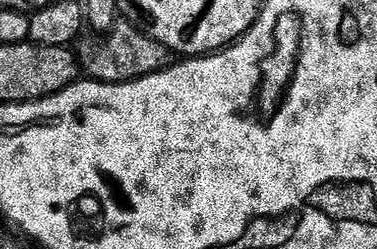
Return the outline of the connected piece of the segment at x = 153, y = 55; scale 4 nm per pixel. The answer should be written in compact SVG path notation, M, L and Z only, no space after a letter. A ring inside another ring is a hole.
M126 22L116 23L106 34L91 34L77 44L77 64L88 77L103 84L124 84L154 72L162 72L169 64L167 47L146 36ZM88 39L88 40L87 40ZM168 59L168 60L167 60Z

